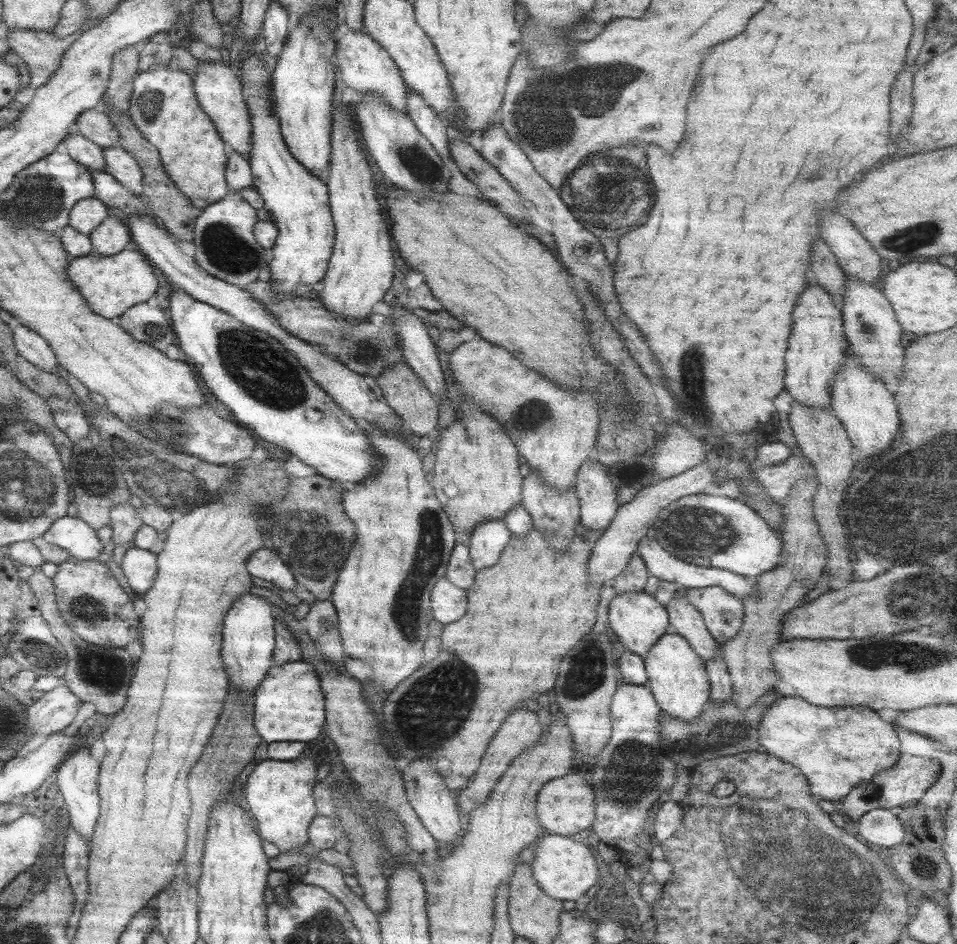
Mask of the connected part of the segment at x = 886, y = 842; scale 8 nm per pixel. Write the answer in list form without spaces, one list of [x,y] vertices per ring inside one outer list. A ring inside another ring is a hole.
[[[873,808],[865,812],[857,820],[857,834],[867,842],[875,846],[883,846],[889,850],[889,846],[899,844],[905,838],[905,830],[899,822],[899,818],[885,808]]]

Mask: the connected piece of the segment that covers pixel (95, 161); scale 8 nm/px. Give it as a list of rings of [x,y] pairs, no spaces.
[[[75,130],[69,134],[69,138],[65,140],[67,146],[67,154],[69,158],[73,158],[75,162],[79,162],[81,166],[85,166],[89,172],[105,172],[105,156],[103,156],[103,148],[97,146],[95,142],[79,136]]]

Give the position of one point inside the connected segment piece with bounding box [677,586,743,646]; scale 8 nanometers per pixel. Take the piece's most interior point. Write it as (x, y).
(722, 613)

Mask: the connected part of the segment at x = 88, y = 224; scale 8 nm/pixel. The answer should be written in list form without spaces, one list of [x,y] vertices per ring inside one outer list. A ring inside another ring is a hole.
[[[87,198],[87,200],[79,200],[71,212],[69,212],[69,222],[67,226],[71,226],[75,232],[89,236],[105,218],[109,216],[107,212],[107,204],[103,204],[101,200]]]

